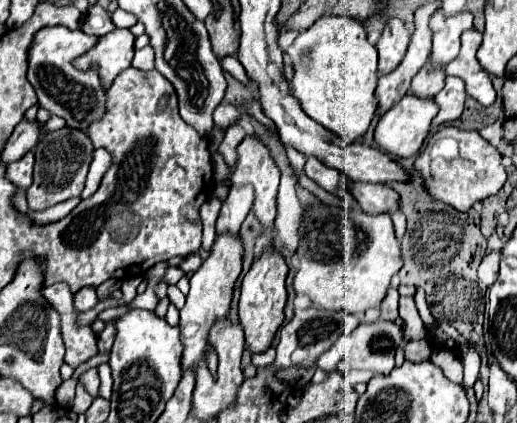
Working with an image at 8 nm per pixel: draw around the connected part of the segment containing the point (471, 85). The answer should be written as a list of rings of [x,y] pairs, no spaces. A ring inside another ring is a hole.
[[[474,28],[462,34],[462,48],[460,54],[446,66],[446,74],[458,76],[466,82],[466,92],[482,106],[490,106],[496,100],[496,92],[492,88],[490,76],[484,72],[480,62],[476,60],[476,52],[480,48],[482,34]]]

